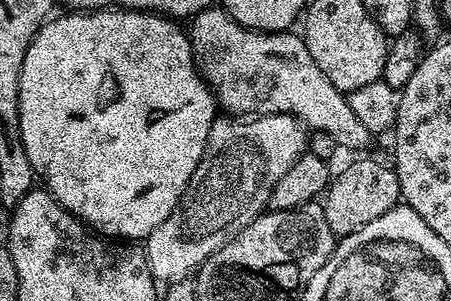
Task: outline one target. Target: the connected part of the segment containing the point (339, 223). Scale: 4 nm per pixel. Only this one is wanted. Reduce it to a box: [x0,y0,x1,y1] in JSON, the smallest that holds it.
[323,160,401,238]

